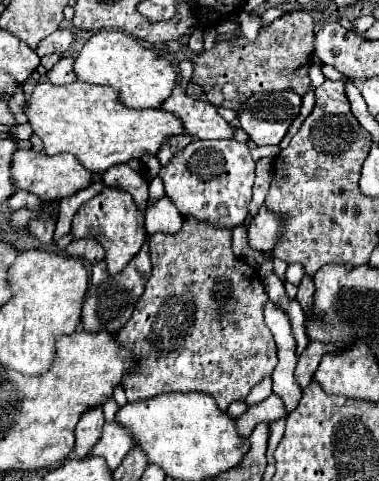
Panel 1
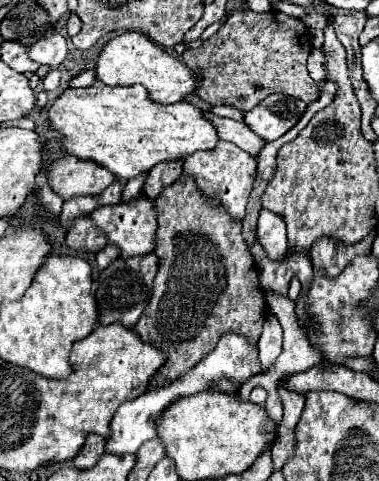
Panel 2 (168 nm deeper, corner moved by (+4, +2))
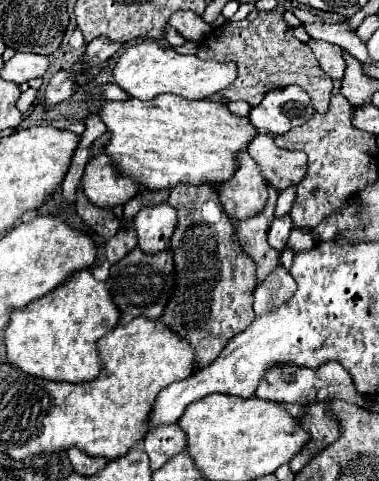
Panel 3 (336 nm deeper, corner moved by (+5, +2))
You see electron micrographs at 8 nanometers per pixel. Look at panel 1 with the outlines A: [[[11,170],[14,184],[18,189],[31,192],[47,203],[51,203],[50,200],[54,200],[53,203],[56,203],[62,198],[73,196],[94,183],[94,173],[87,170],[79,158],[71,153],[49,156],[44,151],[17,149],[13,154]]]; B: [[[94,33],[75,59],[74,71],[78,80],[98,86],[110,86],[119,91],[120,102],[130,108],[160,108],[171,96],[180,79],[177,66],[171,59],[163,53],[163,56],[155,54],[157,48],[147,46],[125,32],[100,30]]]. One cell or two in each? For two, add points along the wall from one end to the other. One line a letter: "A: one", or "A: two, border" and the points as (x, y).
A: one
B: one

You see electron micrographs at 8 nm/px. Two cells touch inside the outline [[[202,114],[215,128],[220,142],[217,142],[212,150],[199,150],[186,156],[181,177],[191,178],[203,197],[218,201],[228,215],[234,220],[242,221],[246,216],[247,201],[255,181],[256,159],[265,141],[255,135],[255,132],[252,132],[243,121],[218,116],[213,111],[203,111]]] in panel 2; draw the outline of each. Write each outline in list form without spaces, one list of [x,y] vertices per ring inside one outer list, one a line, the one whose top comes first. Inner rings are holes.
[[[213,111],[202,112],[208,122],[215,128],[219,140],[232,142],[244,152],[249,152],[254,159],[265,145],[262,137],[255,135],[243,121],[235,121],[224,116],[218,116]]]
[[[220,140],[212,150],[199,150],[186,156],[181,177],[191,178],[203,197],[218,201],[228,215],[242,221],[255,181],[256,166],[257,161],[249,152],[244,152],[232,142]]]

